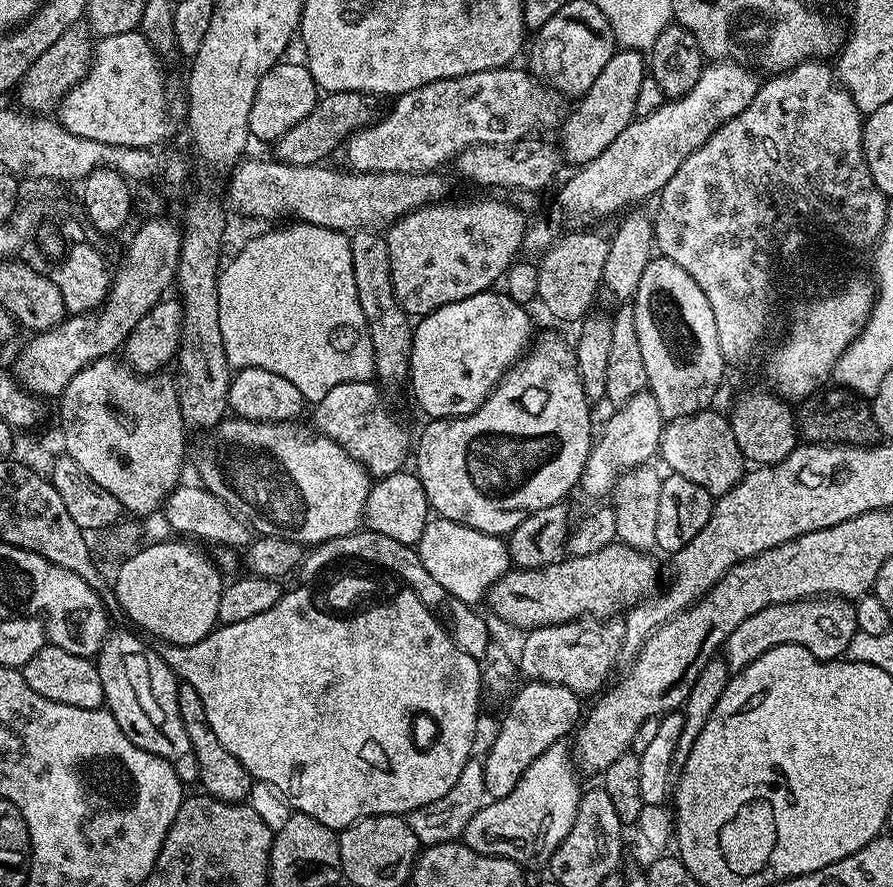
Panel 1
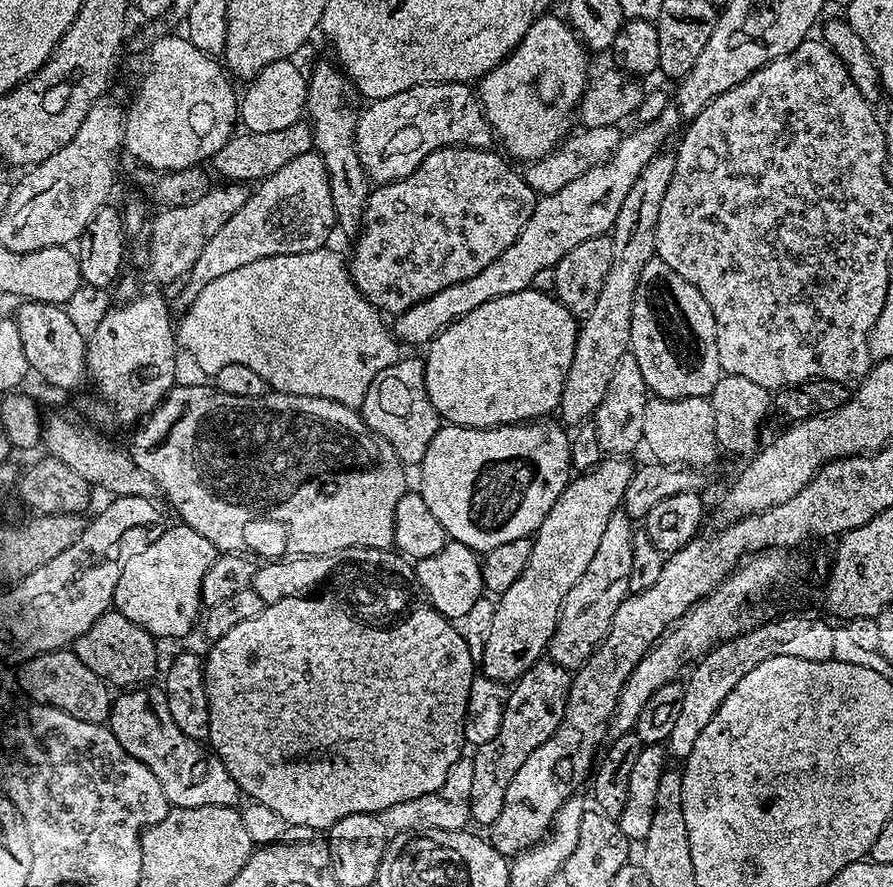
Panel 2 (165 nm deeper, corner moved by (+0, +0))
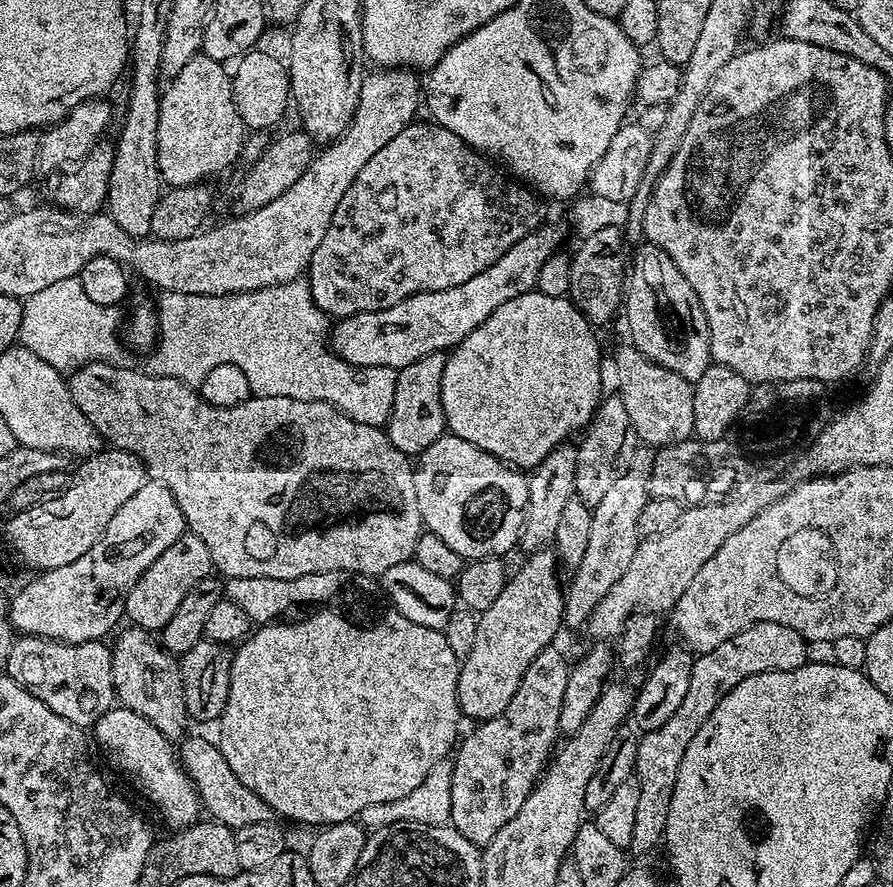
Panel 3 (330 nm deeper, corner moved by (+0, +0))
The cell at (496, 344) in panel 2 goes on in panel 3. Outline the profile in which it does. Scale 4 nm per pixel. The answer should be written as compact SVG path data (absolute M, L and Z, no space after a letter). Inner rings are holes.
M533 290L502 302L482 326L447 353L440 375L447 431L466 442L474 442L474 446L514 468L531 470L541 464L557 444L569 439L571 432L579 433L588 427L602 399L600 344L592 332L593 325L564 296L547 297Z

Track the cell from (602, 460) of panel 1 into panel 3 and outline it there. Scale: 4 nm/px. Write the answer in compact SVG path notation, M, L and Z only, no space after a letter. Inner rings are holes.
M537 550L527 559L517 572L509 575L502 594L498 594L490 610L479 613L472 649L460 665L458 702L461 713L472 722L493 720L510 706L510 698L514 698L514 690L518 690L518 682L522 682L522 674L526 674L530 662L555 641L552 639L556 631L561 631L566 592L556 573L556 553Z

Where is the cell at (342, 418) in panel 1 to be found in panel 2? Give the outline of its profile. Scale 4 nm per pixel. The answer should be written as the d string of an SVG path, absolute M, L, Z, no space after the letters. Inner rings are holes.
M401 358L395 364L386 366L386 370L370 382L358 411L367 428L385 440L405 466L420 465L426 446L430 446L434 434L442 427L440 415L434 410L424 389L424 361L420 358Z

